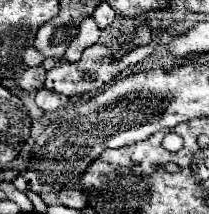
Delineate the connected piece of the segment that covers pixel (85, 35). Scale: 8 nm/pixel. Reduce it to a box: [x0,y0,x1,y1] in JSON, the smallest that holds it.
[64,16,100,62]

